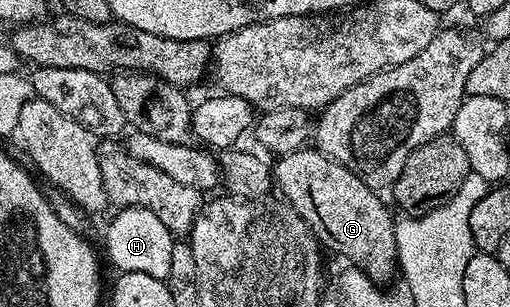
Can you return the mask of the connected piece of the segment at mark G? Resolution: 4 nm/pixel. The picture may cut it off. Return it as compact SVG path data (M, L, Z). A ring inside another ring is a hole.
M316 147L297 149L293 153L277 157L272 171L276 188L278 190L281 188L280 196L308 223L310 229L313 230L314 237L326 250L329 248L331 252L346 257L352 268L360 269L376 283L391 280L393 273L395 277L399 269L397 244L393 230L395 217L389 214L390 206L388 204L385 206L377 198L380 196L374 190L369 189L367 183L363 183L363 179L359 179L354 173L347 171L347 167L332 161L328 155Z

